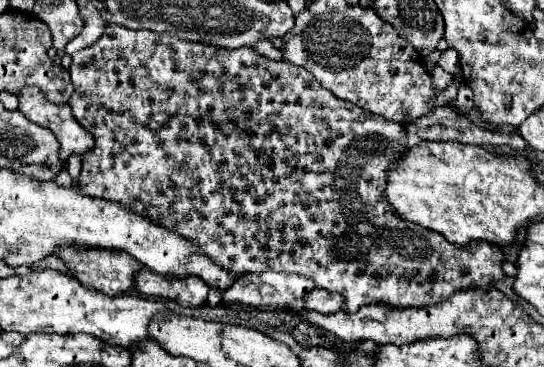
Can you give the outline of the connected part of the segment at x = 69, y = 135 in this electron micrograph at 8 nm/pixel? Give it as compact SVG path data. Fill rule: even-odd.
M23 87L17 97L19 111L25 117L55 133L61 143L63 161L71 153L85 153L93 149L93 137L75 121L69 105L51 103L39 87Z

